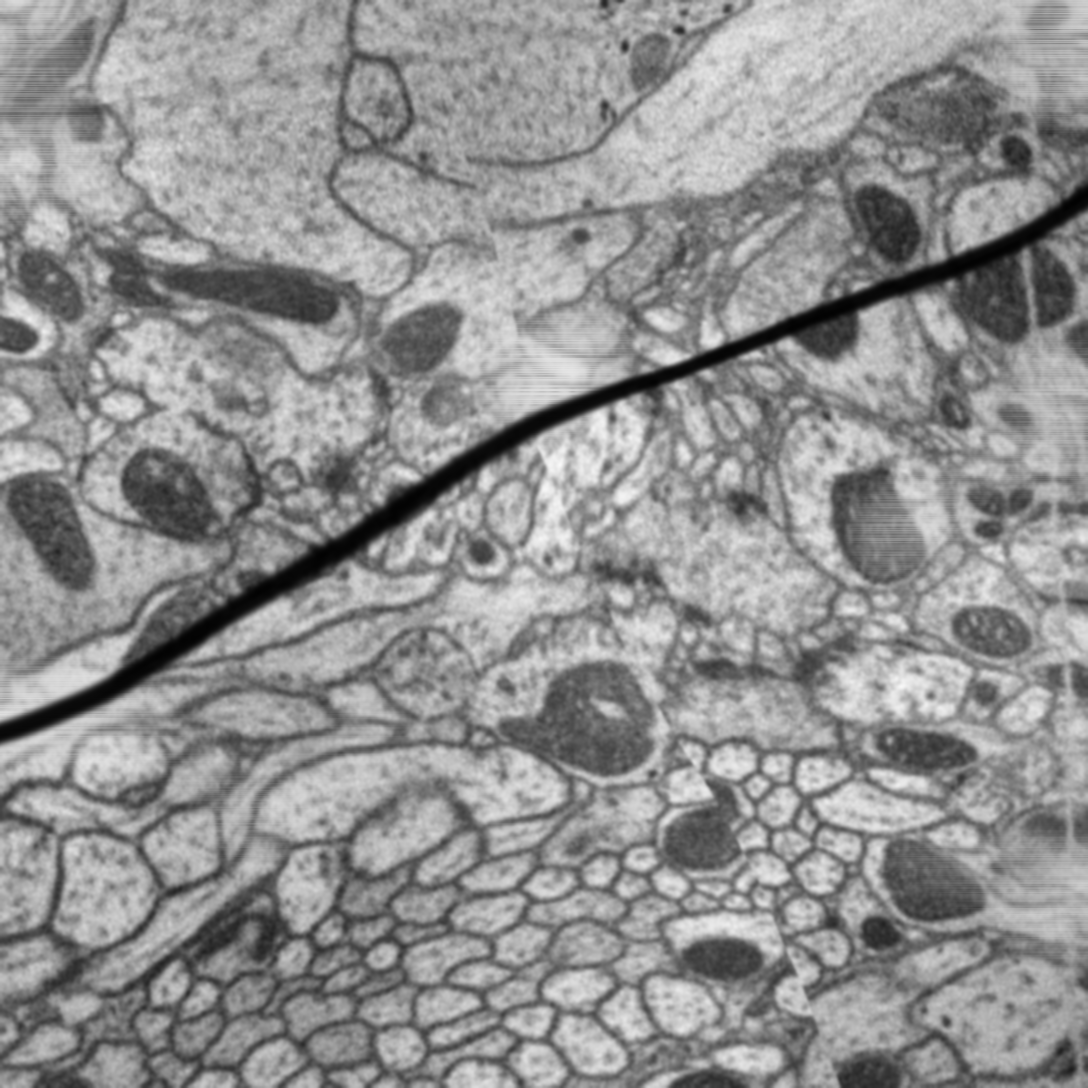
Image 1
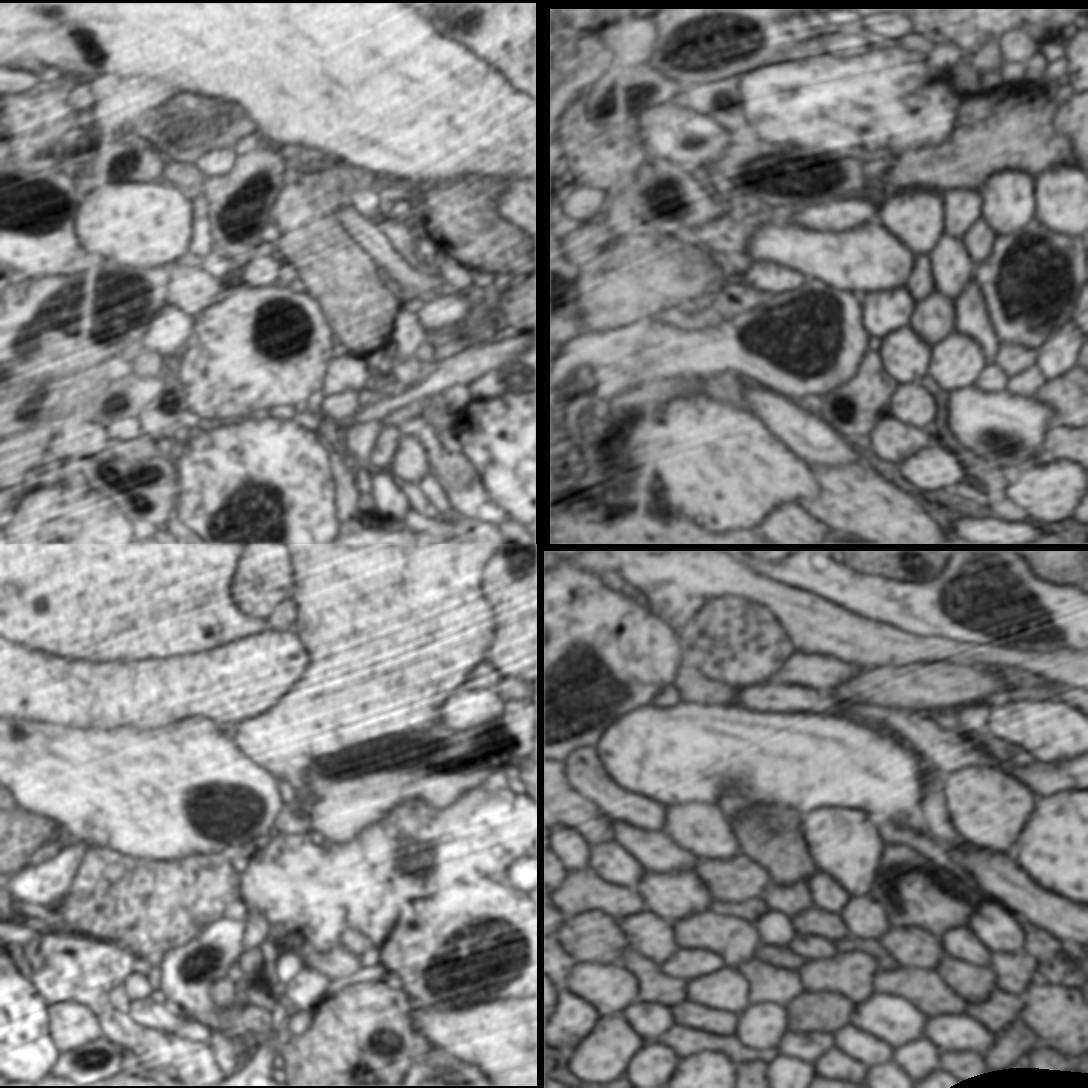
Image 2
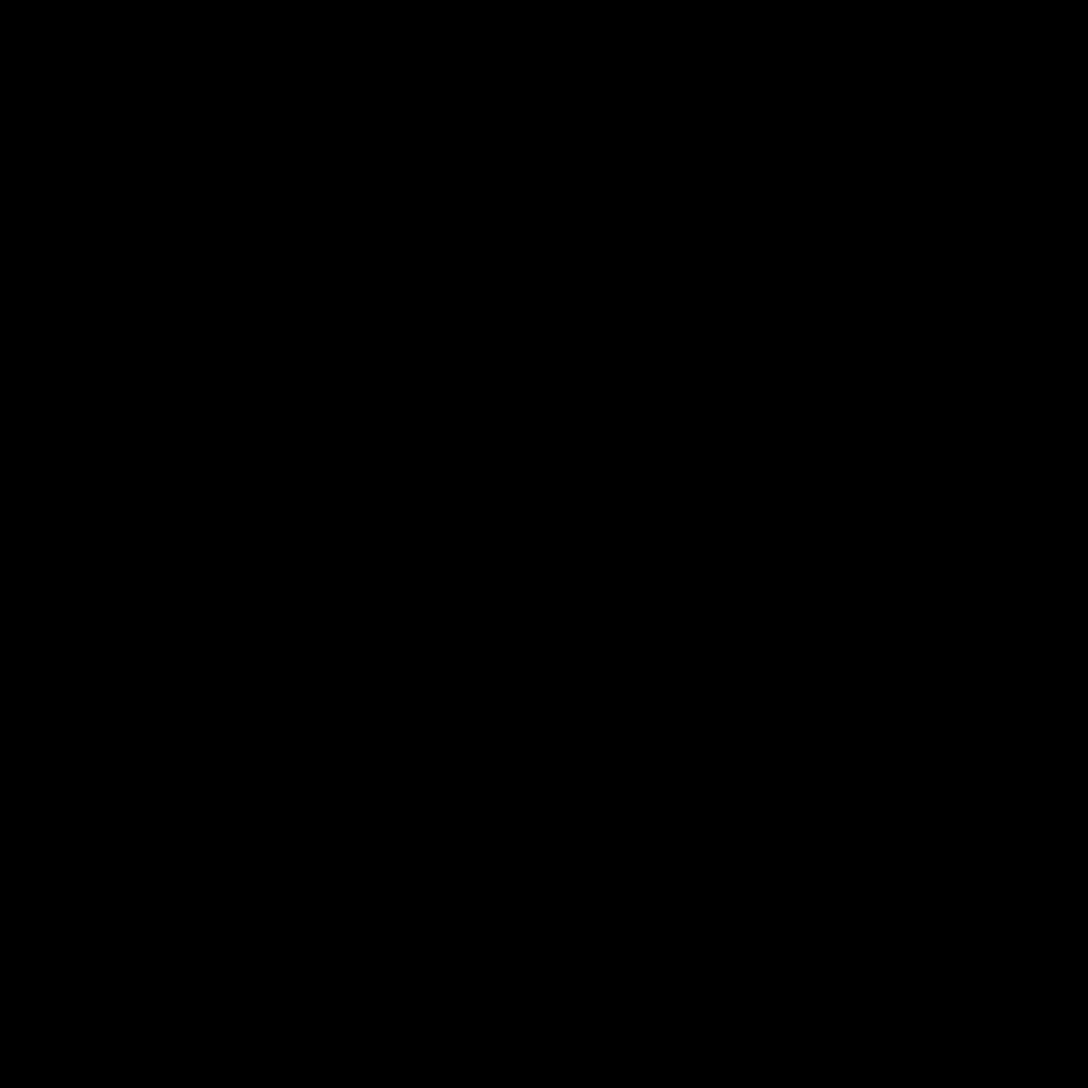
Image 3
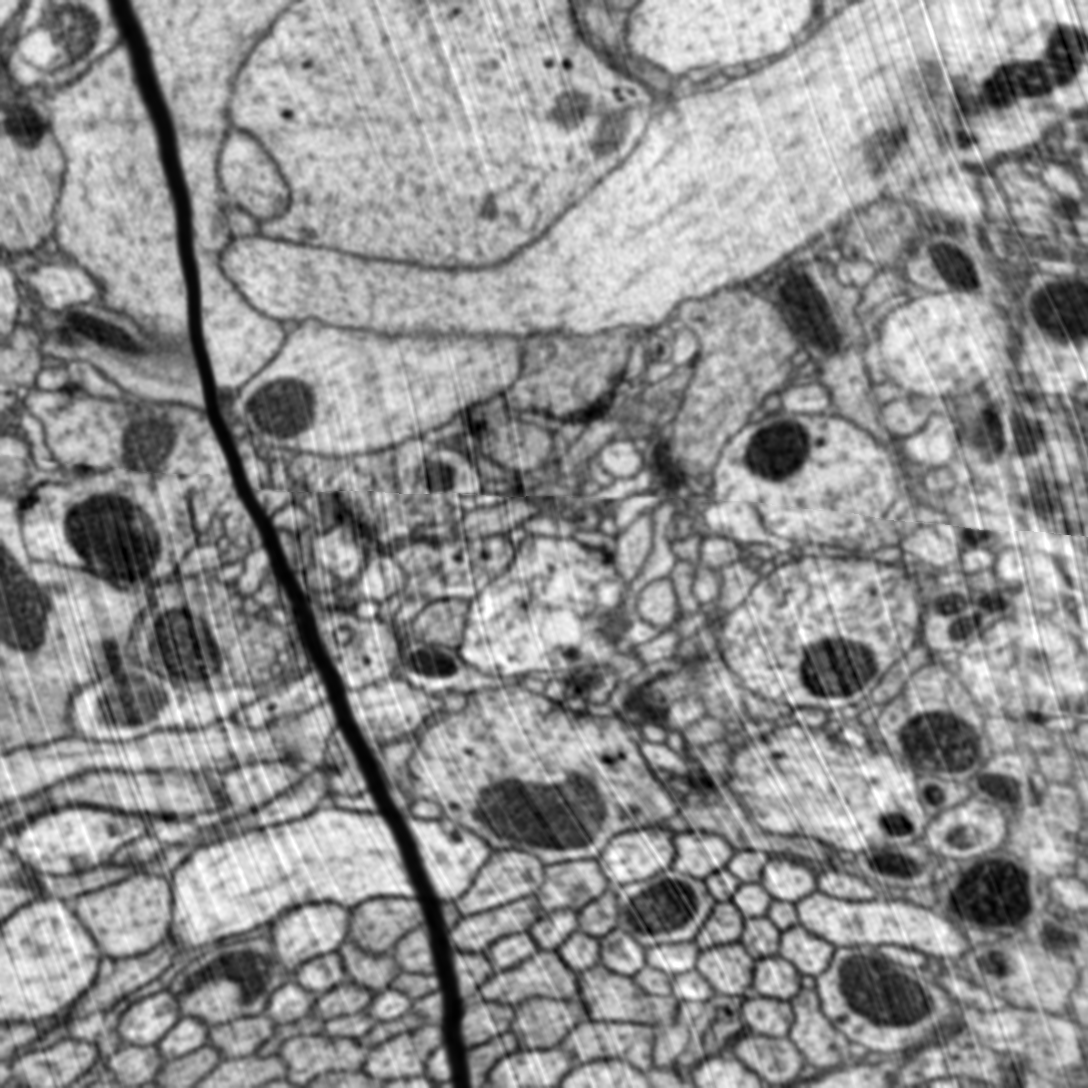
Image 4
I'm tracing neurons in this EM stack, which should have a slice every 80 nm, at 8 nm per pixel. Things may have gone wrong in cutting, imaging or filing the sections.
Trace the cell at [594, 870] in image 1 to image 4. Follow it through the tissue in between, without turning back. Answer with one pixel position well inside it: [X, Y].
[550, 932]

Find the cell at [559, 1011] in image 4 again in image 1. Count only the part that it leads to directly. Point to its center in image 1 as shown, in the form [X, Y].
[590, 942]

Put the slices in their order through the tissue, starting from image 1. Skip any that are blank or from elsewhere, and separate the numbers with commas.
1, 2, 4

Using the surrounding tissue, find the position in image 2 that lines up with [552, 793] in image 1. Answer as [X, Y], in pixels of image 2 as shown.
[607, 763]

